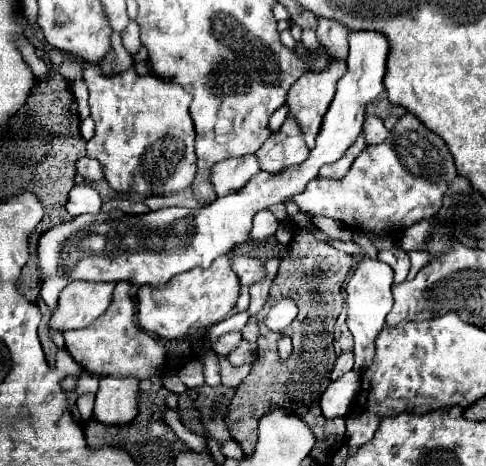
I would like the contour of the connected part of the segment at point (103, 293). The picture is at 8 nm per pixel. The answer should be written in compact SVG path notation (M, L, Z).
M71 282L59 294L59 304L49 320L51 330L67 332L89 326L111 304L115 284Z

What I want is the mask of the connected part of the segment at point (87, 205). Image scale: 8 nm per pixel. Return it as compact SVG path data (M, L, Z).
M75 184L69 192L69 200L67 200L67 212L71 216L79 216L79 214L97 214L101 210L101 198L97 194L95 188L91 188L89 184Z

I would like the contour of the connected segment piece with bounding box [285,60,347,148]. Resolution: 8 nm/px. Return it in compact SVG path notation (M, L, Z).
M333 60L323 72L319 74L309 72L289 88L285 100L289 108L287 114L299 122L299 128L309 148L313 148L315 144L315 136L321 128L321 120L335 96L337 80L345 74L345 68L347 68L345 62L341 64Z

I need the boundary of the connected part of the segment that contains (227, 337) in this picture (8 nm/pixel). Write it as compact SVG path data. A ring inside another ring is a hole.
M227 332L223 336L219 336L219 340L215 342L215 352L219 356L229 356L229 352L233 352L233 348L237 348L237 344L243 340L241 332Z

